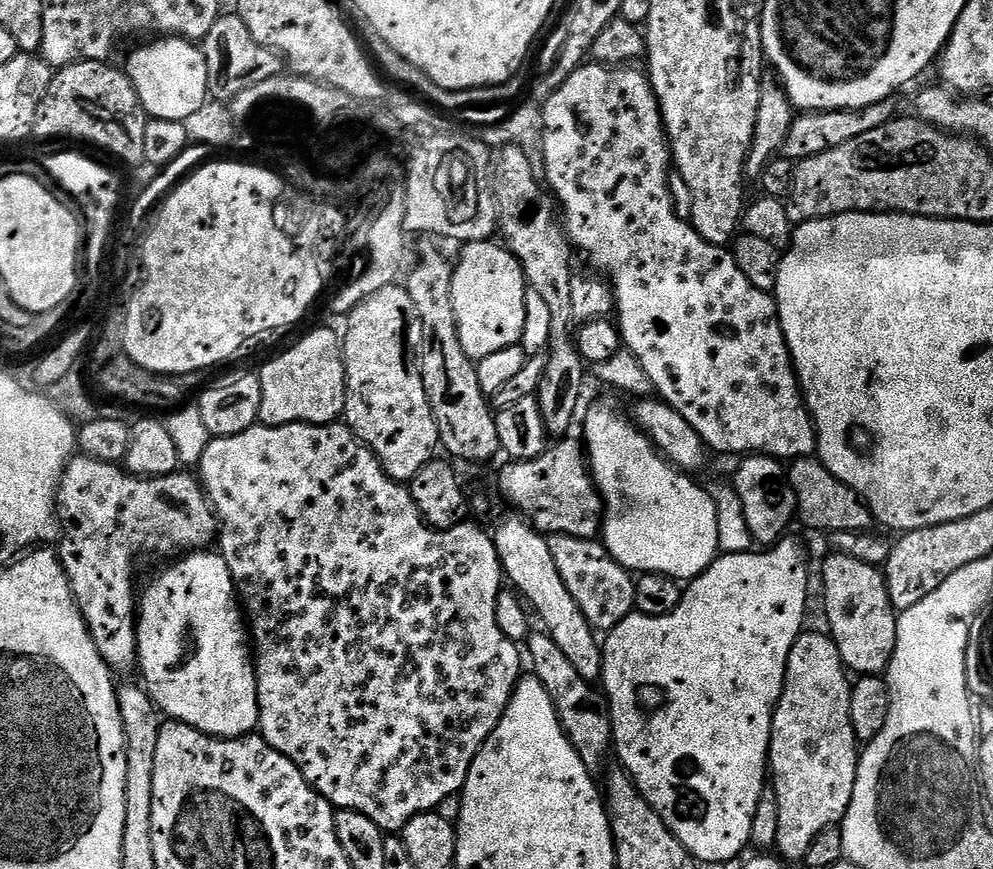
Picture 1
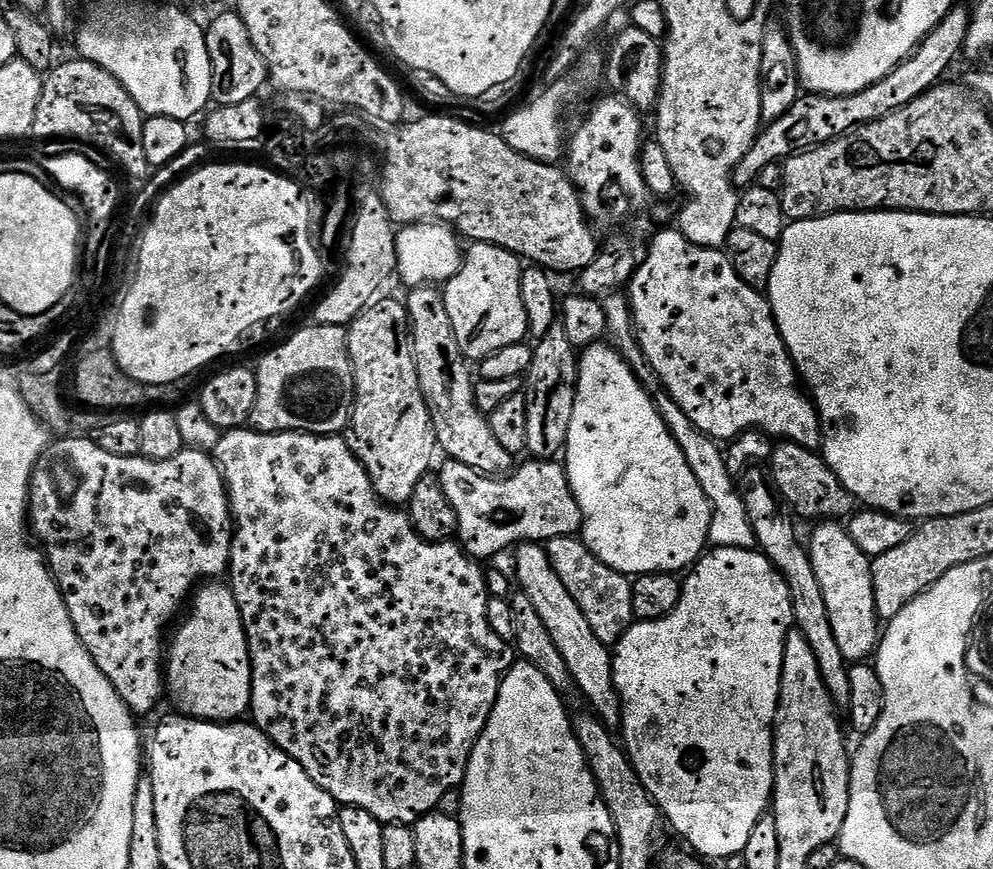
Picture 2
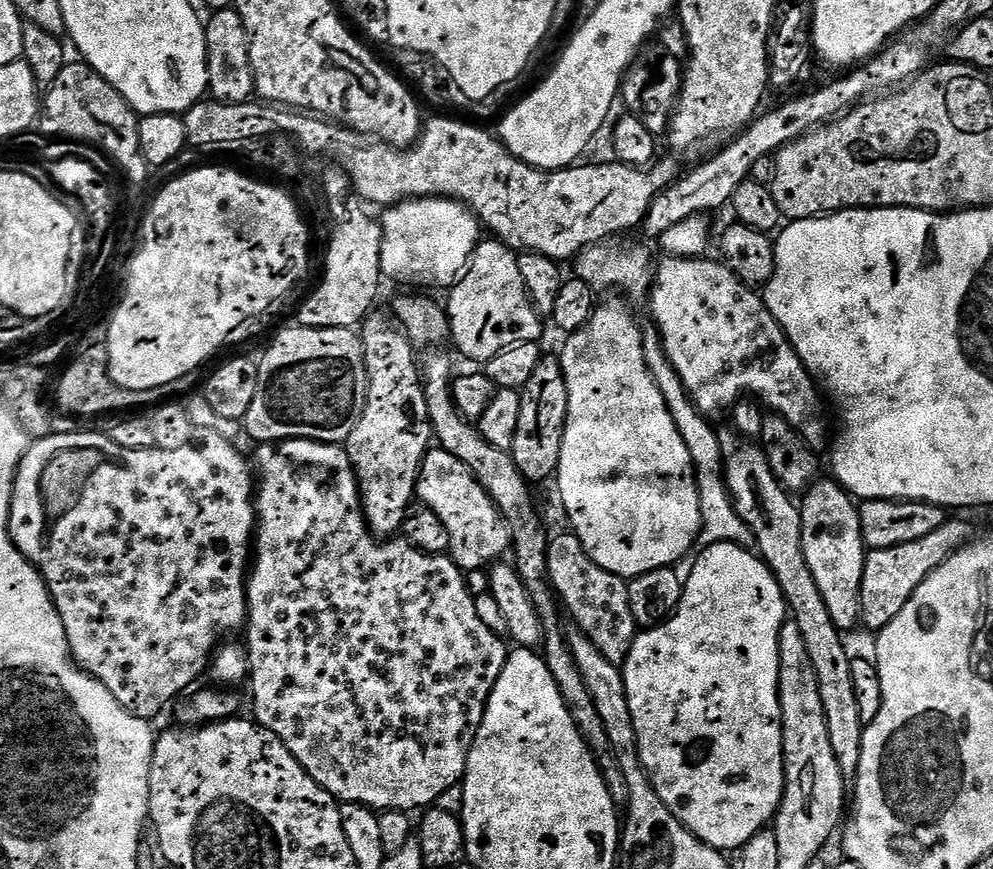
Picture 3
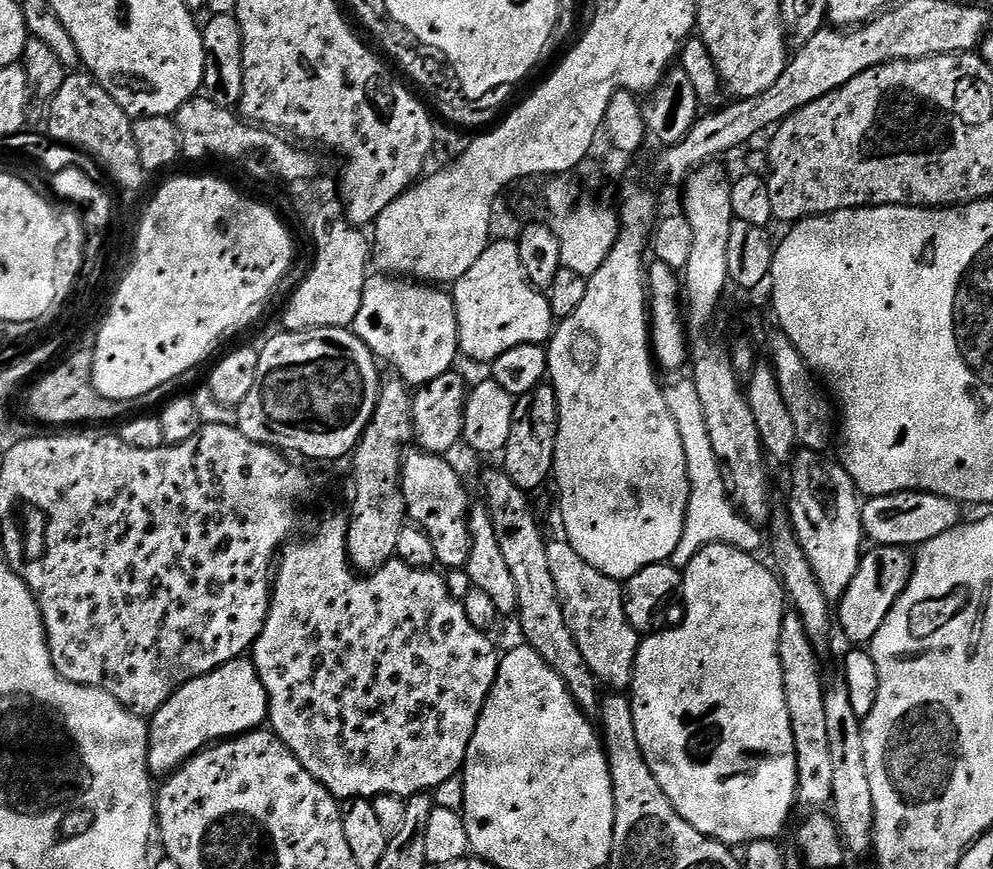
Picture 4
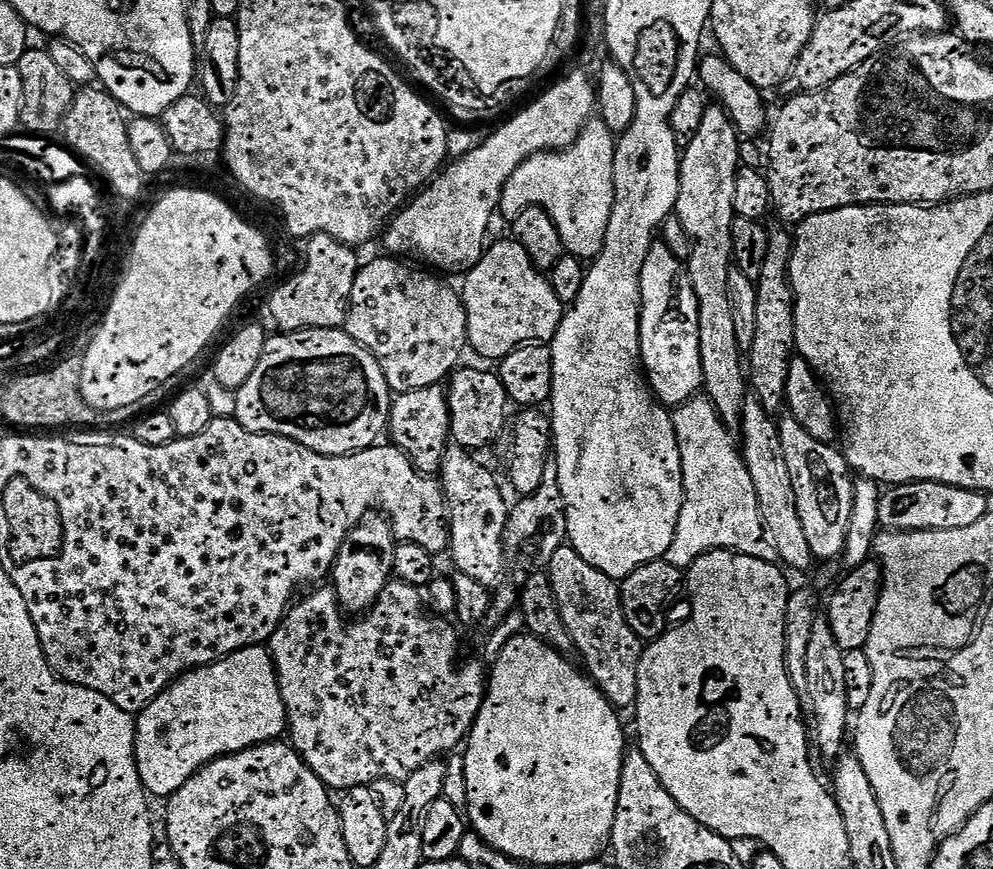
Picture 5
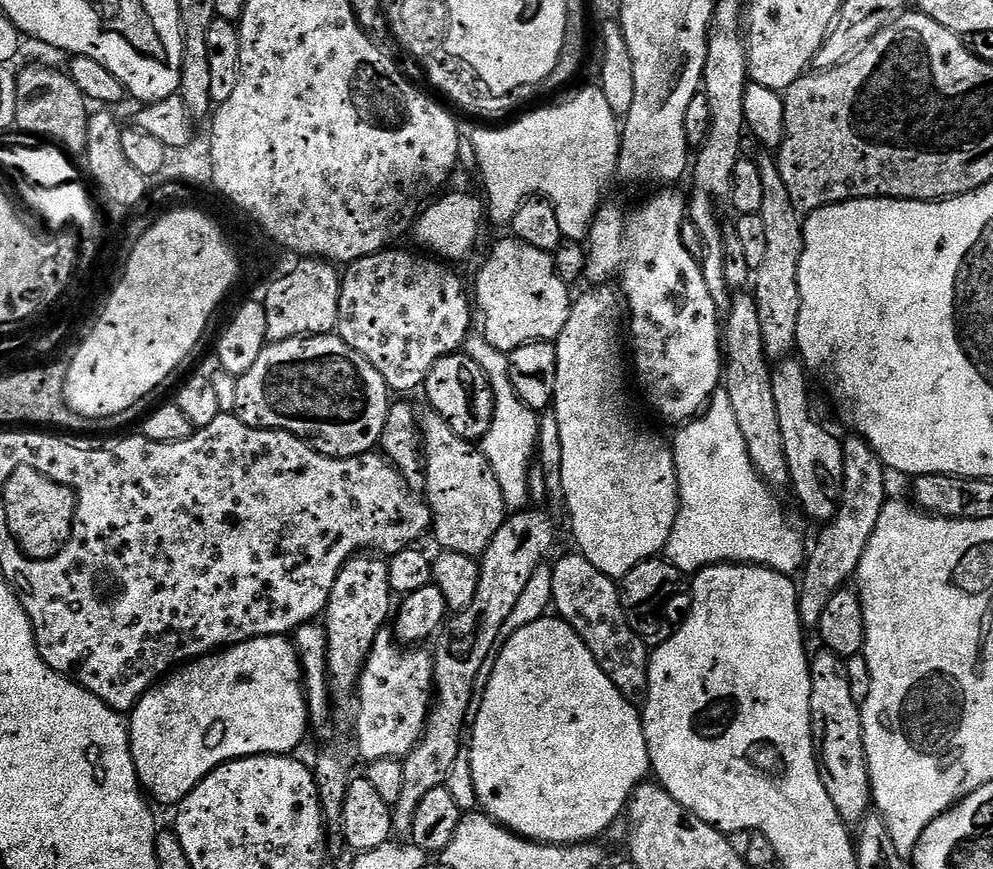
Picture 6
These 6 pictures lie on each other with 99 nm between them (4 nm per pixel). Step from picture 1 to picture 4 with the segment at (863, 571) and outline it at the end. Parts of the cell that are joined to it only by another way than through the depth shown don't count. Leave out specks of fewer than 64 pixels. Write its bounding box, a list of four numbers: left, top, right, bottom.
[790,450,866,602]

